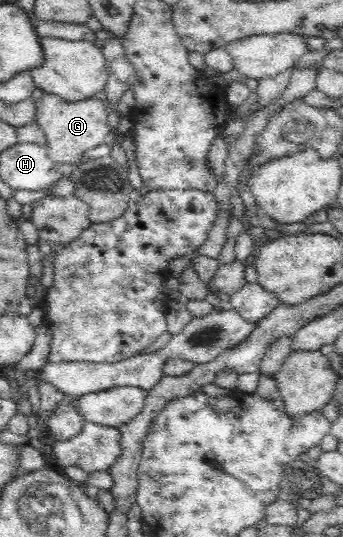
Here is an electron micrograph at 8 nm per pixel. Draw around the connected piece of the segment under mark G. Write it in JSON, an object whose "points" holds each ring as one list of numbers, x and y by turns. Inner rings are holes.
{"points":[[45,93,35,103,35,122,44,131,48,154,56,163,75,166,86,150,100,146,111,133,111,127,108,125,108,107,100,96,86,98,80,102,68,102,57,95]]}

